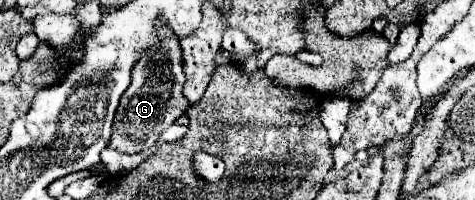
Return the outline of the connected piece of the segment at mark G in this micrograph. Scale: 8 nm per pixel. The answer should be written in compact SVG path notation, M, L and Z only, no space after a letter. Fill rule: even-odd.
M162 29L166 41L162 47L146 49L144 57L136 63L132 71L132 83L120 99L120 105L114 115L114 129L110 135L110 145L118 153L140 153L146 147L152 147L160 133L168 129L180 115L184 115L188 103L182 95L184 71L182 71L182 49L180 41L170 33L170 29Z

